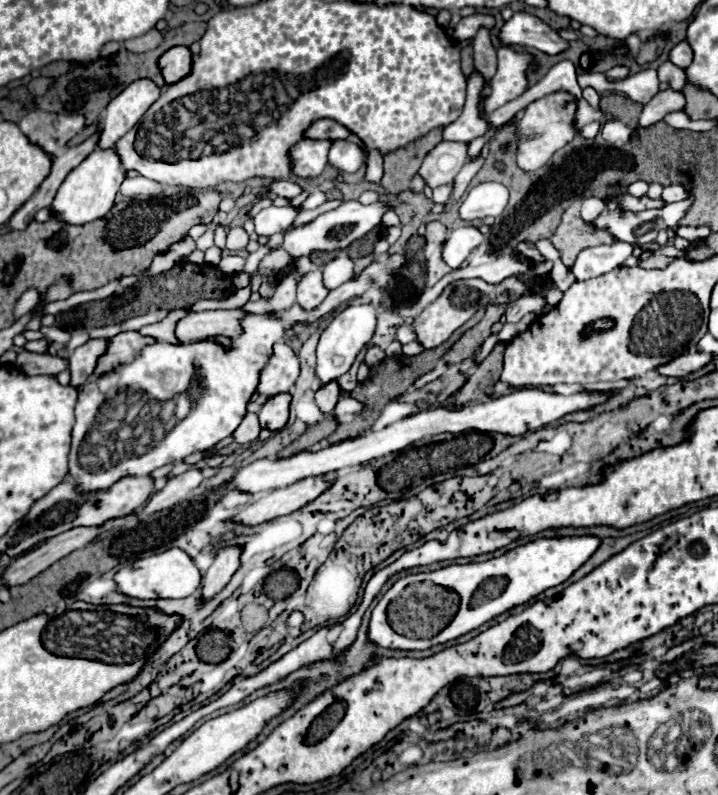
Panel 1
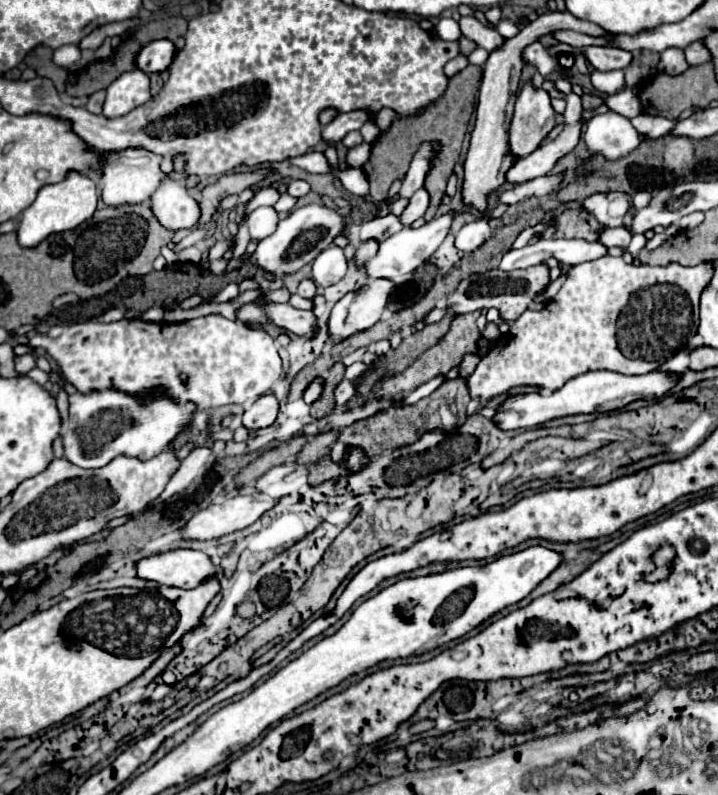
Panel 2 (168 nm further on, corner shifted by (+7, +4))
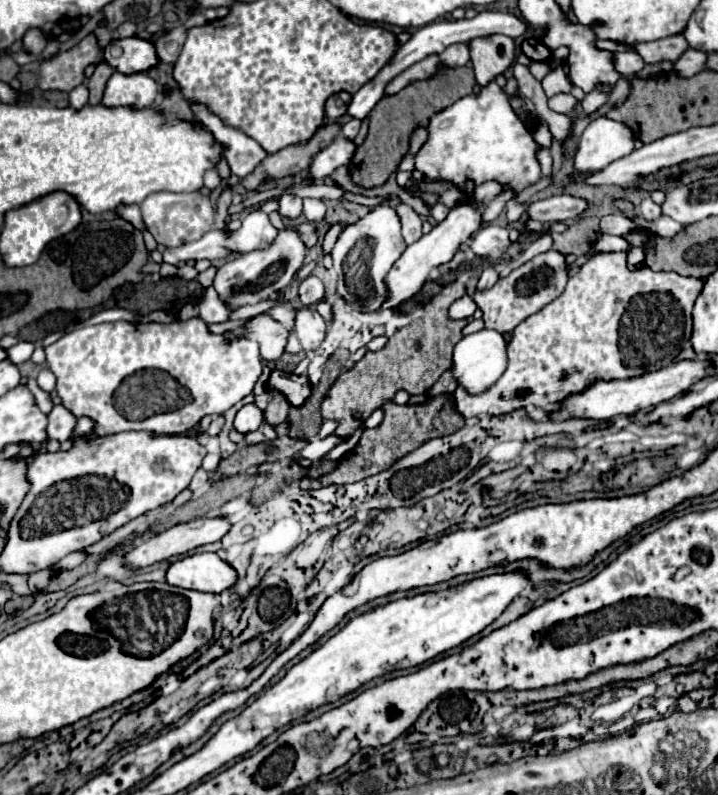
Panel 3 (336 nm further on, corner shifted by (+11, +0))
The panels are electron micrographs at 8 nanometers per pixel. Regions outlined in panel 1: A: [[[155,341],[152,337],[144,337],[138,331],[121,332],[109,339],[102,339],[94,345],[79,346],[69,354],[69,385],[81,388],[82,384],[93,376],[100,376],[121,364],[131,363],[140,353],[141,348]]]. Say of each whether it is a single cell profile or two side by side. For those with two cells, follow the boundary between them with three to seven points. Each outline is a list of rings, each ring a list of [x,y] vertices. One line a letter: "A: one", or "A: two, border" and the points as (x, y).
A: two, border (110, 338), (107, 350), (97, 361), (92, 373), (93, 375)

